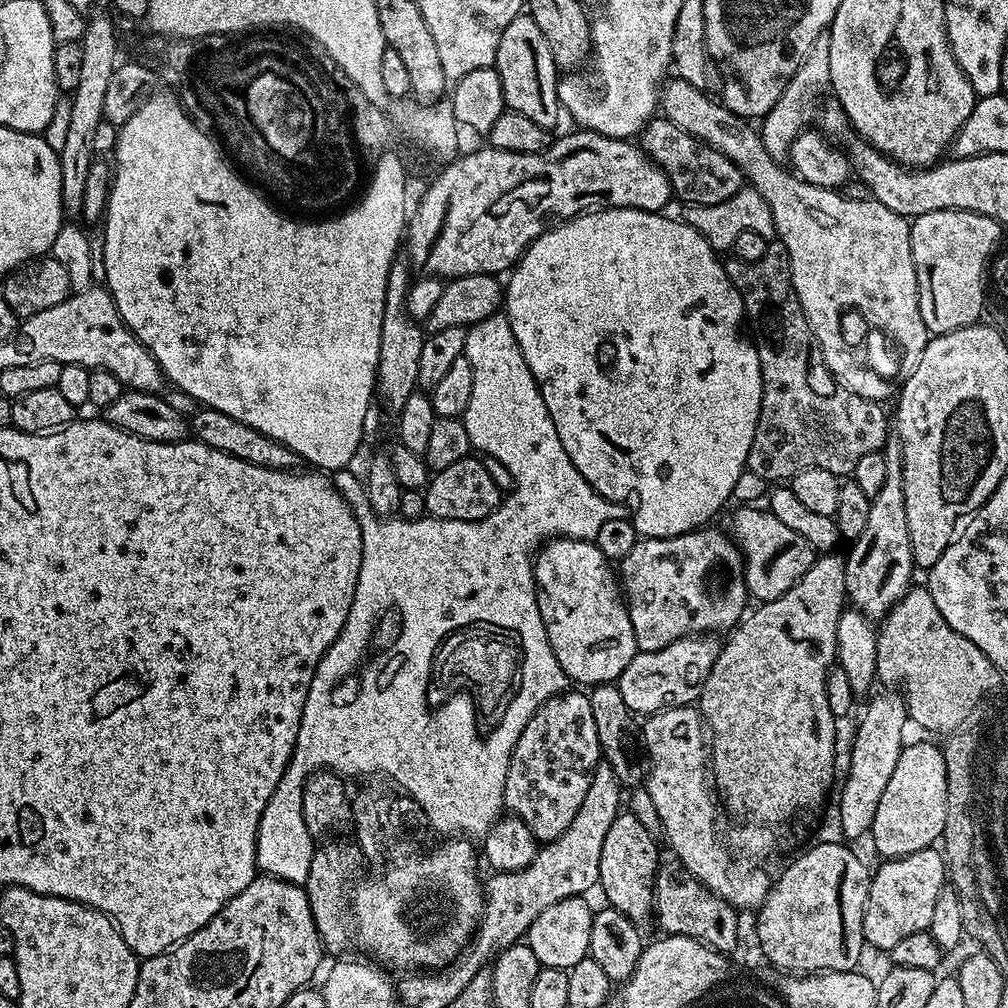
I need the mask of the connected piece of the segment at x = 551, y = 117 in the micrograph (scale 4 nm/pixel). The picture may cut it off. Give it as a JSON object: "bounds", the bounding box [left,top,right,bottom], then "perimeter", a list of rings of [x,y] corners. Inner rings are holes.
{"bounds":[494,14,562,130],"perimeter":[[[527,14],[518,15],[514,18],[514,22],[510,22],[510,26],[506,26],[506,30],[502,30],[502,42],[498,42],[498,54],[494,67],[497,74],[502,78],[502,94],[504,95],[505,105],[511,111],[530,118],[530,122],[538,122],[538,126],[542,126],[545,130],[552,130],[552,127],[556,124],[556,119],[562,116],[560,99],[556,89],[558,67],[551,56],[546,38],[542,38],[542,30],[538,30],[538,22],[534,22],[532,16]]]}

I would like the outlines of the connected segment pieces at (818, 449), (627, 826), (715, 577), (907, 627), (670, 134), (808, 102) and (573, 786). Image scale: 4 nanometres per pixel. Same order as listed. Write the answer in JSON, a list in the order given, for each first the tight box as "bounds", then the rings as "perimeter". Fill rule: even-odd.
[{"bounds":[724,243,890,482],"perimeter":[[[769,243],[766,254],[762,254],[758,262],[742,262],[735,258],[729,261],[724,264],[724,273],[738,290],[747,323],[748,320],[752,323],[751,339],[758,354],[764,387],[754,442],[750,442],[747,471],[753,472],[760,480],[776,480],[772,482],[791,481],[792,477],[807,468],[830,470],[830,474],[841,478],[851,477],[854,466],[858,466],[865,454],[881,451],[890,439],[890,416],[884,413],[885,405],[869,400],[867,396],[860,396],[847,386],[836,388],[831,374],[822,365],[812,364],[814,333],[792,290],[790,262],[783,244]]]},{"bounds":[599,810,662,930],"perimeter":[[[627,810],[621,811],[619,816],[614,818],[614,823],[610,826],[609,832],[602,845],[602,862],[600,863],[600,883],[599,891],[604,891],[604,896],[611,907],[617,908],[622,914],[626,914],[626,918],[630,918],[630,922],[634,922],[636,927],[641,930],[647,930],[654,924],[654,909],[652,906],[652,888],[656,885],[656,869],[662,863],[660,852],[656,849],[653,833],[646,830],[646,826],[642,826],[642,822],[638,822],[638,818],[634,818],[634,814]]]},{"bounds":[618,526,750,651],"perimeter":[[[705,526],[694,532],[661,540],[637,539],[634,550],[630,550],[630,554],[619,561],[618,580],[626,597],[630,626],[634,626],[639,651],[662,650],[687,636],[727,633],[735,629],[745,615],[750,597],[744,581],[744,558],[727,531],[719,532],[712,527]]]},{"bounds":[876,587,1002,734],"perimeter":[[[927,587],[909,588],[908,593],[894,605],[883,627],[879,629],[876,637],[877,681],[884,686],[899,686],[908,707],[909,721],[928,732],[944,732],[943,734],[955,732],[977,711],[975,708],[999,686],[1002,680],[1002,674],[992,665],[990,658],[986,658],[986,654],[982,654],[982,650],[978,650],[978,646],[970,642],[970,638],[962,638],[962,634],[958,634],[958,630],[951,628],[946,618],[942,618],[942,613],[939,612],[938,606],[934,606],[934,598],[930,598]]]},{"bounds":[638,118,746,205],"perimeter":[[[663,118],[649,120],[643,132],[639,133],[638,146],[664,170],[672,187],[672,195],[678,201],[689,204],[727,205],[728,201],[741,195],[740,187],[745,187],[746,177],[743,172],[718,150],[708,144],[695,140],[686,130],[674,126],[674,122]]]},{"bounds":[758,32,830,162],"perimeter":[[[828,32],[818,34],[814,38],[814,46],[806,50],[806,58],[802,58],[802,66],[790,78],[786,90],[782,90],[782,98],[762,118],[764,125],[759,125],[758,131],[762,142],[768,147],[768,152],[774,159],[784,162],[788,159],[790,146],[798,134],[809,127],[808,124],[817,119],[818,105],[821,103],[820,95],[827,93],[830,88],[830,38]],[[817,103],[817,104],[816,104]]]},{"bounds":[504,690,602,842],"perimeter":[[[565,690],[550,697],[526,722],[526,730],[518,734],[516,749],[512,752],[510,766],[506,774],[504,787],[505,809],[513,816],[524,820],[537,841],[547,842],[558,838],[566,826],[570,826],[570,818],[578,814],[578,806],[586,798],[590,790],[590,778],[597,764],[602,760],[602,749],[598,742],[598,730],[594,726],[594,713],[590,711],[590,702],[583,691]]]}]

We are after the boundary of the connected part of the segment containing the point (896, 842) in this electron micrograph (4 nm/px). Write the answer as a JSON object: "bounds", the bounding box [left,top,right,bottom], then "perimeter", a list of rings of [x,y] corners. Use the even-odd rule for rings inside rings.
{"bounds":[870,740,946,860],"perimeter":[[[916,740],[913,744],[912,741],[905,743],[902,754],[898,758],[898,766],[894,766],[894,774],[890,774],[890,783],[882,794],[882,802],[878,802],[878,810],[874,810],[870,841],[872,840],[880,858],[901,860],[903,856],[933,847],[943,837],[945,826],[946,760],[943,747],[939,743],[931,744],[928,740]]]}

